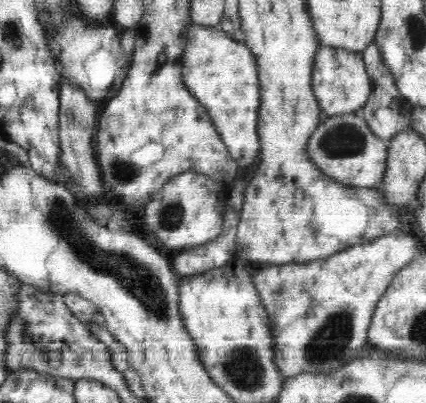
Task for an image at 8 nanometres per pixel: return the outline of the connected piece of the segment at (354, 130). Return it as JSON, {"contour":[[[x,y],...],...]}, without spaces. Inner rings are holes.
{"contour":[[[351,112],[325,117],[311,134],[306,154],[309,162],[336,182],[343,182],[347,186],[376,188],[386,177],[389,146],[390,140],[375,136],[359,112]]]}

